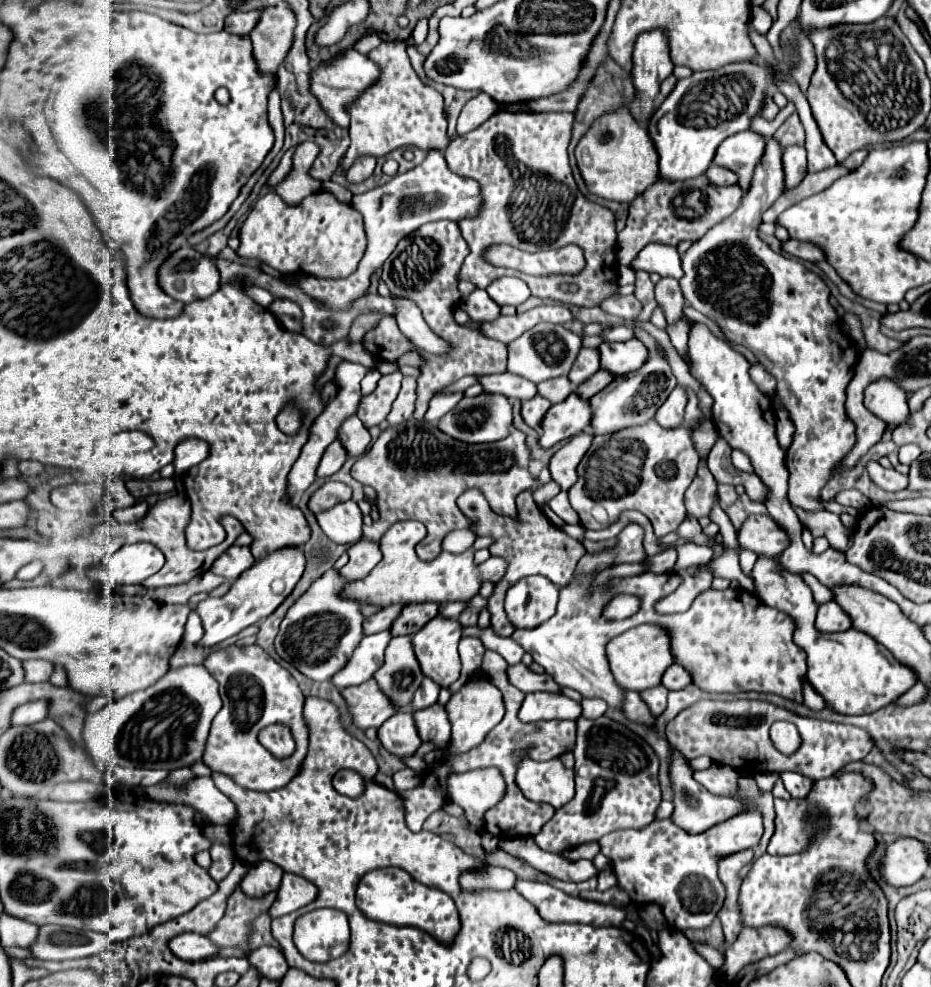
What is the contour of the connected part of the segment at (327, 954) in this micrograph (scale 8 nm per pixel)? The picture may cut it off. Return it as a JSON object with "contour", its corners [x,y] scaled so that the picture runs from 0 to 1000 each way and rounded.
{"contour":[[[338,921],[318,932],[315,953],[332,974],[349,976],[360,972],[375,959],[374,929],[360,921]]]}

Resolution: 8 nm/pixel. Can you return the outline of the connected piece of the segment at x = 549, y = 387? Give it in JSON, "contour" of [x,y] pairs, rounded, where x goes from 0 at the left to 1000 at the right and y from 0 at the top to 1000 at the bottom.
{"contour":[[[600,382],[600,384],[590,384],[590,386],[579,388],[577,396],[585,404],[590,404],[592,408],[600,408],[600,406],[609,404],[615,398],[615,390],[609,382]]]}

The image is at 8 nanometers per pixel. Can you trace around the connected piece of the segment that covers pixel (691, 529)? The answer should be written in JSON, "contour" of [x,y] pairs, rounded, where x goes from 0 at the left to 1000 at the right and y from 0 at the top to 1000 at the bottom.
{"contour":[[[738,522],[735,528],[728,535],[728,541],[730,545],[741,546],[744,550],[750,552],[757,552],[764,554],[766,552],[772,552],[778,555],[777,549],[765,548],[754,540],[754,536],[751,533],[751,529],[747,524]]]}

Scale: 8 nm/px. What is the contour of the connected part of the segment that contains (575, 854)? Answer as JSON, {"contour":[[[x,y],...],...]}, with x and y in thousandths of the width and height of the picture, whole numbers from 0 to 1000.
{"contour":[[[628,854],[628,856],[622,856],[618,860],[605,862],[605,866],[609,870],[613,870],[613,872],[620,872],[620,870],[637,870],[641,864],[643,864],[643,856],[641,854]]]}

